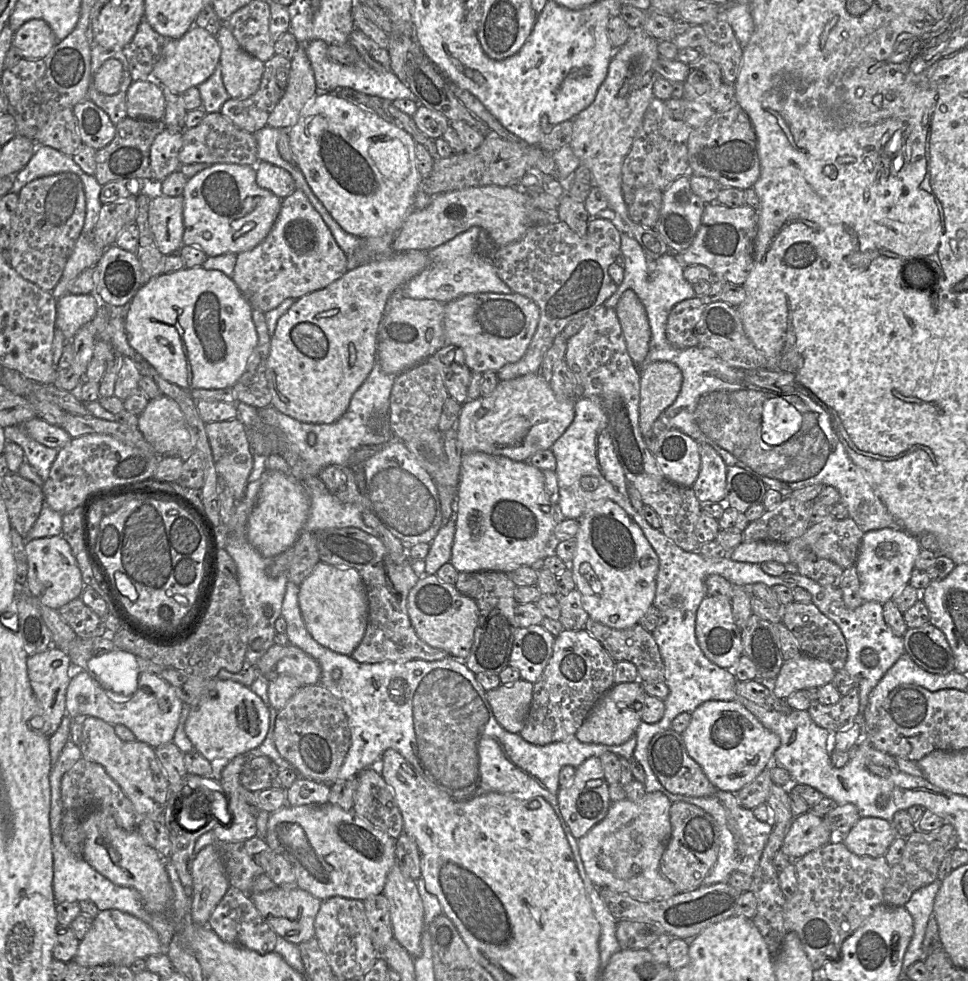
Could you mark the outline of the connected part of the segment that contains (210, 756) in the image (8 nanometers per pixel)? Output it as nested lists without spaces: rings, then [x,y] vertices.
[[[215,678],[215,681],[217,696],[191,709],[185,722],[185,733],[193,744],[194,750],[210,761],[214,769],[221,769],[238,755],[257,752],[258,747],[267,735],[270,714],[262,699],[249,687],[233,680]]]

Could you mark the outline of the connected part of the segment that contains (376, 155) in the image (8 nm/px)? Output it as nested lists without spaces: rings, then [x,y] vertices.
[[[399,139],[372,143],[368,152],[387,179],[401,182],[408,176],[410,172],[409,152]]]

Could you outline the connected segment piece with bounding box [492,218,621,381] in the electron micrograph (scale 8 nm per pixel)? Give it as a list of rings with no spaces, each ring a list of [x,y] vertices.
[[[591,218],[585,236],[579,236],[564,222],[536,224],[516,241],[497,247],[492,264],[499,278],[512,290],[531,299],[539,308],[537,329],[523,357],[496,372],[500,381],[538,373],[554,339],[574,319],[586,316],[617,290],[608,273],[620,253],[620,232],[611,221]]]

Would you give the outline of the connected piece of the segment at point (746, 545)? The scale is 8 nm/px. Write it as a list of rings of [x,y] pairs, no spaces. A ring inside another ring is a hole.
[[[775,541],[741,542],[729,557],[735,561],[757,564],[775,561],[786,565],[791,562],[786,545]]]

